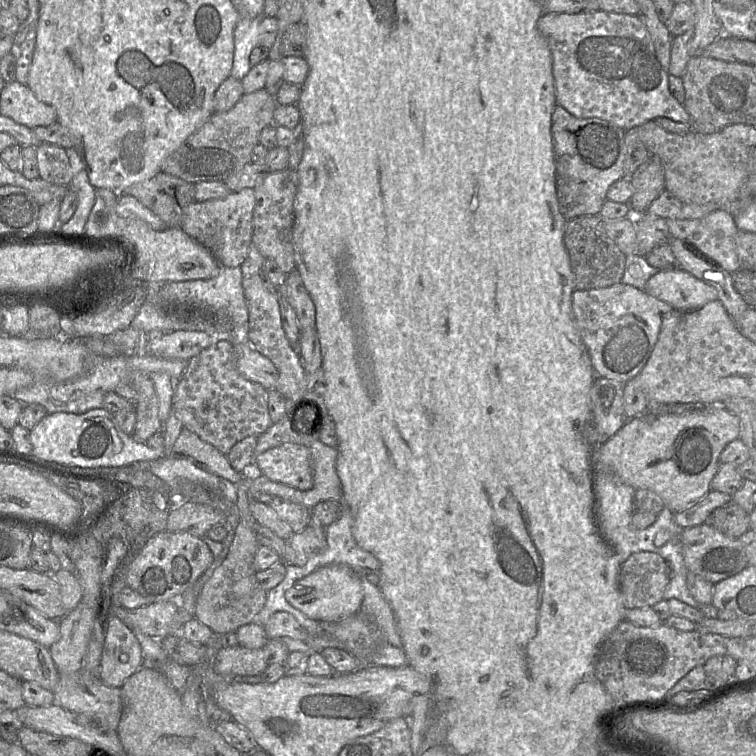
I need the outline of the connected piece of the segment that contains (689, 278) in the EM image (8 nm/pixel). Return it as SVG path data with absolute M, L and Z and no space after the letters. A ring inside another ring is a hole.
M679 268L658 271L649 278L643 290L678 311L695 310L718 299L714 287Z

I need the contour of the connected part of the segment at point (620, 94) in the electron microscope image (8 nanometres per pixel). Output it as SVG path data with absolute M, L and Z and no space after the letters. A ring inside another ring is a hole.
M603 10L576 14L543 13L537 21L537 28L546 39L551 52L556 105L564 108L573 116L580 119L599 118L610 122L624 131L641 126L648 121L654 121L656 118L668 118L676 122L691 124L692 117L683 104L679 103L669 90L669 73L658 62L652 38L640 17Z

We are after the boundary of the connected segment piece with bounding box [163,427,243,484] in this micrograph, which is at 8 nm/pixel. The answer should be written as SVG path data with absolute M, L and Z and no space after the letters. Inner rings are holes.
M185 427L182 428L172 449L164 453L163 457L186 458L197 467L234 484L238 484L242 480L243 474L231 466L226 455Z

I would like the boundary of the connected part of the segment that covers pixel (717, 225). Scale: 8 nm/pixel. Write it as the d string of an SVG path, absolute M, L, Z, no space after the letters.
M716 210L697 219L665 219L665 221L669 238L690 241L701 253L714 261L717 266L731 274L741 268L734 239L738 229L733 216L727 211Z

